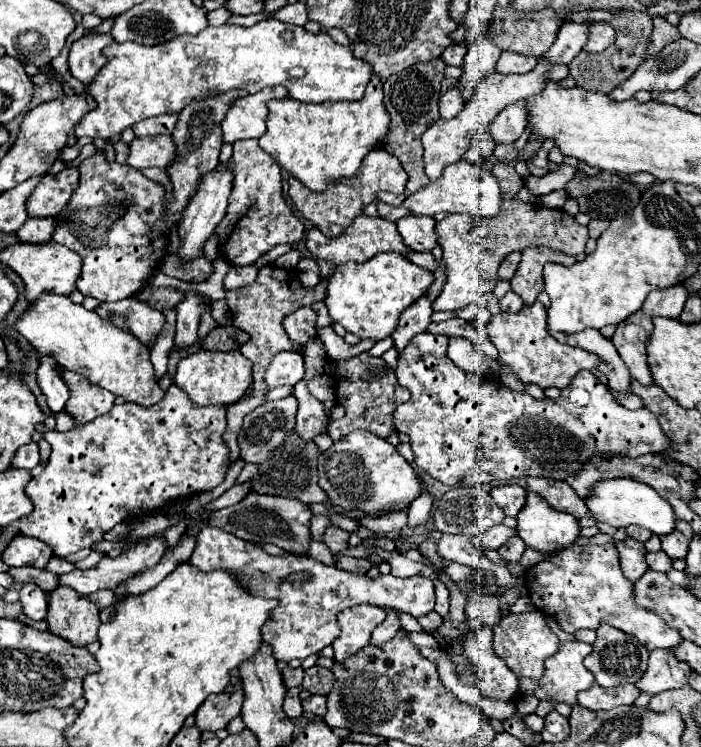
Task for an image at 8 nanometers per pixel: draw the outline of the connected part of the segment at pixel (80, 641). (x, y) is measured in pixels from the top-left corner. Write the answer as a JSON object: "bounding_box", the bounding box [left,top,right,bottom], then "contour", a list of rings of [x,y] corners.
{"bounding_box":[46,586,100,646],"contour":[[[58,586],[48,600],[46,622],[52,634],[70,640],[74,646],[88,646],[98,640],[100,608],[88,596]]]}

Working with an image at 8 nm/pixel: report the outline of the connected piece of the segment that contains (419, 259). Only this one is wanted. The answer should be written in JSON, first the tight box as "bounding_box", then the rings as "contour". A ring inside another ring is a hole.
{"bounding_box":[408,252,438,272],"contour":[[[412,252],[412,254],[408,254],[408,260],[412,260],[414,264],[418,264],[418,266],[430,270],[430,272],[434,272],[436,266],[438,266],[430,252]]]}

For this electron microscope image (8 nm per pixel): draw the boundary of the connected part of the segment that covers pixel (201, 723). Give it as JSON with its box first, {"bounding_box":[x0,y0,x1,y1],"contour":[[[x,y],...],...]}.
{"bounding_box":[196,692,244,730],"contour":[[[220,692],[210,696],[198,710],[196,710],[196,728],[198,730],[220,730],[236,718],[242,710],[244,694],[242,692]]]}

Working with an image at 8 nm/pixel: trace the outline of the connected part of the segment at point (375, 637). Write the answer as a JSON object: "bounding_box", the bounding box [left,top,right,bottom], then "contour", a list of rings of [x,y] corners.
{"bounding_box":[372,610,400,646],"contour":[[[388,610],[386,620],[372,632],[372,644],[374,646],[380,646],[380,642],[388,642],[388,638],[394,638],[396,636],[398,628],[400,628],[398,616],[392,610]]]}

